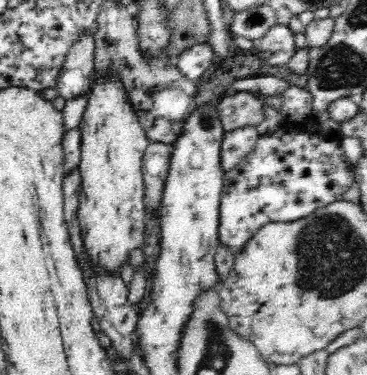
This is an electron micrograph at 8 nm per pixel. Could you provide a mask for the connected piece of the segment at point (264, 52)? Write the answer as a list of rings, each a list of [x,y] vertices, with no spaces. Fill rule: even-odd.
[[[273,25],[267,35],[254,40],[254,47],[261,57],[261,61],[269,63],[271,67],[287,65],[296,51],[294,33],[285,25]]]

